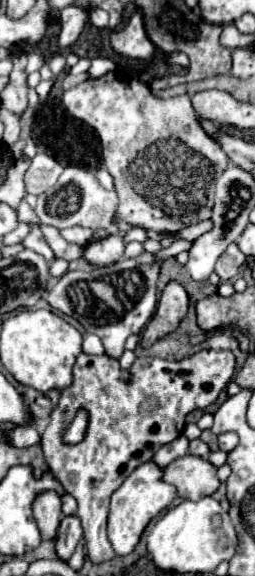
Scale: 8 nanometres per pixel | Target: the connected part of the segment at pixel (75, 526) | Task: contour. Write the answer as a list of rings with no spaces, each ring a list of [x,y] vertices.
[[[67,515],[63,517],[61,521],[61,527],[59,527],[59,533],[57,533],[57,555],[59,559],[69,559],[75,551],[75,545],[77,541],[83,537],[83,529],[81,529],[81,521],[77,515]]]

